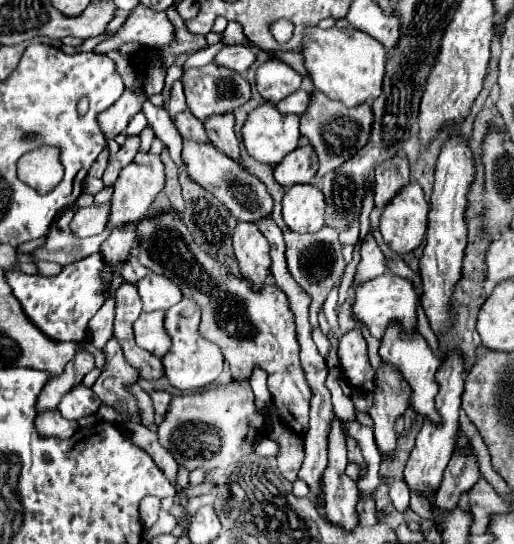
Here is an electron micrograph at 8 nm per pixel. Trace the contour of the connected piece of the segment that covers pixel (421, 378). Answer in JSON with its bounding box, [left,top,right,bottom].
[378,325,440,423]

